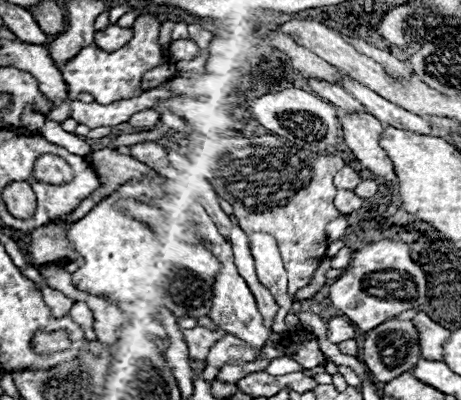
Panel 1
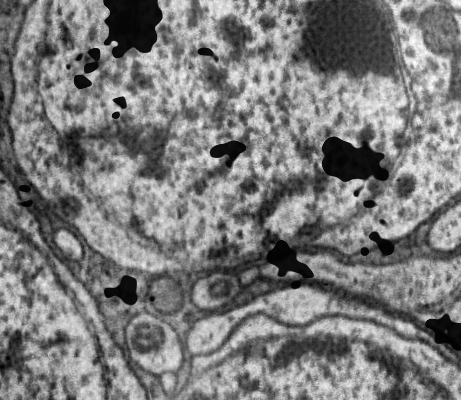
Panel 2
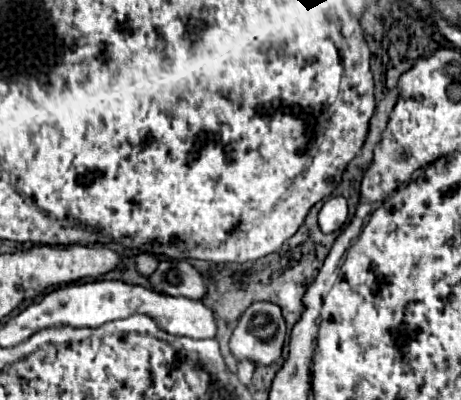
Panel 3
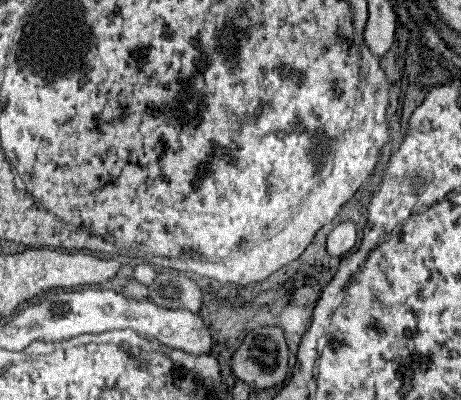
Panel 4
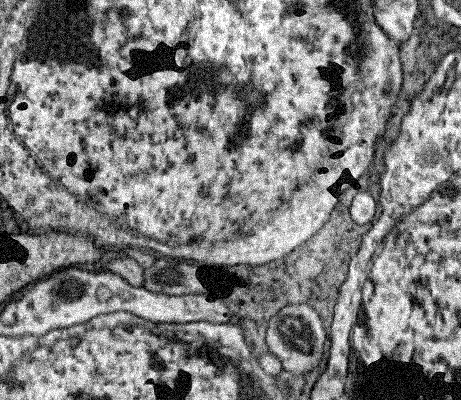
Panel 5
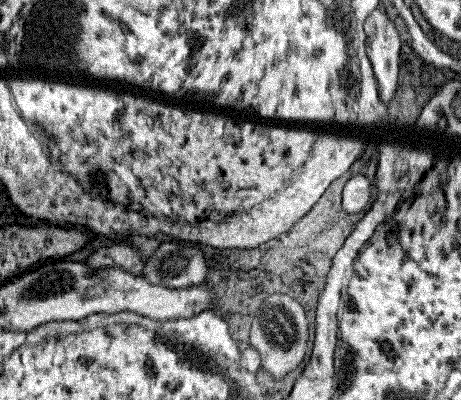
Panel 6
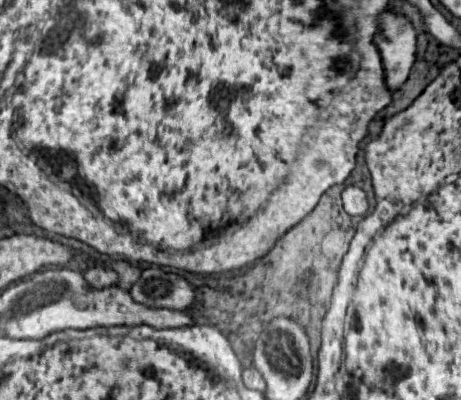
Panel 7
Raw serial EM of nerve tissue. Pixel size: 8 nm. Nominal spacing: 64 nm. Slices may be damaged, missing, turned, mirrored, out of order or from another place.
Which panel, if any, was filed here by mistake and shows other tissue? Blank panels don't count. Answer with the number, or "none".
1

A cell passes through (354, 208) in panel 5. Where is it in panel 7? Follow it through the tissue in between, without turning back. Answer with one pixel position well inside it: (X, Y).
(355, 200)

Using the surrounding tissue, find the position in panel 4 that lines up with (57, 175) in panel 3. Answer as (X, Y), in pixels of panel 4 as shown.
(69, 181)

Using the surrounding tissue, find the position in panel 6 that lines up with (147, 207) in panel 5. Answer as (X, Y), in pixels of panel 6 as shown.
(151, 187)

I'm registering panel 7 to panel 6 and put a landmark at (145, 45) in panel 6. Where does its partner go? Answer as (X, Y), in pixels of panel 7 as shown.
(153, 17)

